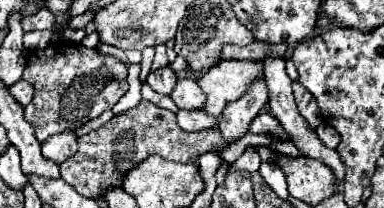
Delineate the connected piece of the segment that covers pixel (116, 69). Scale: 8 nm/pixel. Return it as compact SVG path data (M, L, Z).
M59 41L29 53L23 79L35 87L35 97L25 107L25 119L33 125L35 137L39 141L45 141L47 137L67 129L79 129L89 119L111 109L129 87L127 65L117 57L105 55L99 49L67 45Z

